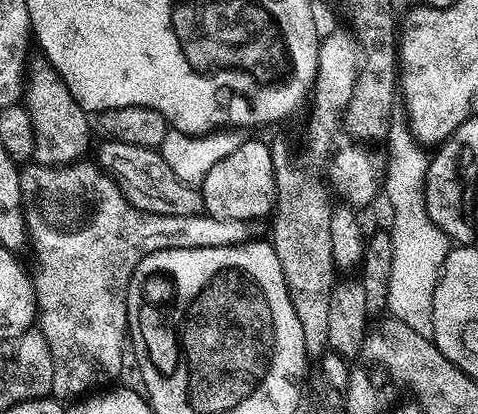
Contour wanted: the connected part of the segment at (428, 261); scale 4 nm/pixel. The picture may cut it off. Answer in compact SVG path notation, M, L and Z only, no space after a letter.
M395 102L392 106L390 127L384 140L386 144L390 143L388 171L384 177L384 198L386 196L390 203L388 231L392 240L392 274L386 307L389 315L412 326L416 334L432 337L432 318L428 315L428 306L432 302L432 294L436 290L444 258L450 253L452 241L428 218L424 190L430 161L414 138L405 103Z

